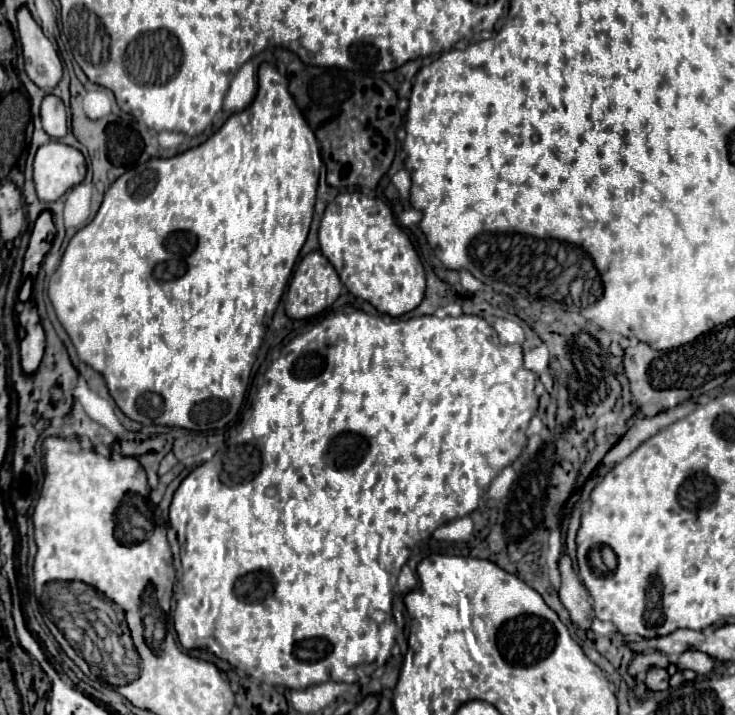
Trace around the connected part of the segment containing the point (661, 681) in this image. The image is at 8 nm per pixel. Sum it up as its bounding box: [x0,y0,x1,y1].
[645,666,669,690]

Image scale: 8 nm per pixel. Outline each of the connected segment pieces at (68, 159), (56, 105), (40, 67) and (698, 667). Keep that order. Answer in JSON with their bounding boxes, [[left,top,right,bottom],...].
[[33,140,85,202],[41,94,67,138],[17,6,61,90],[677,650,713,674]]

